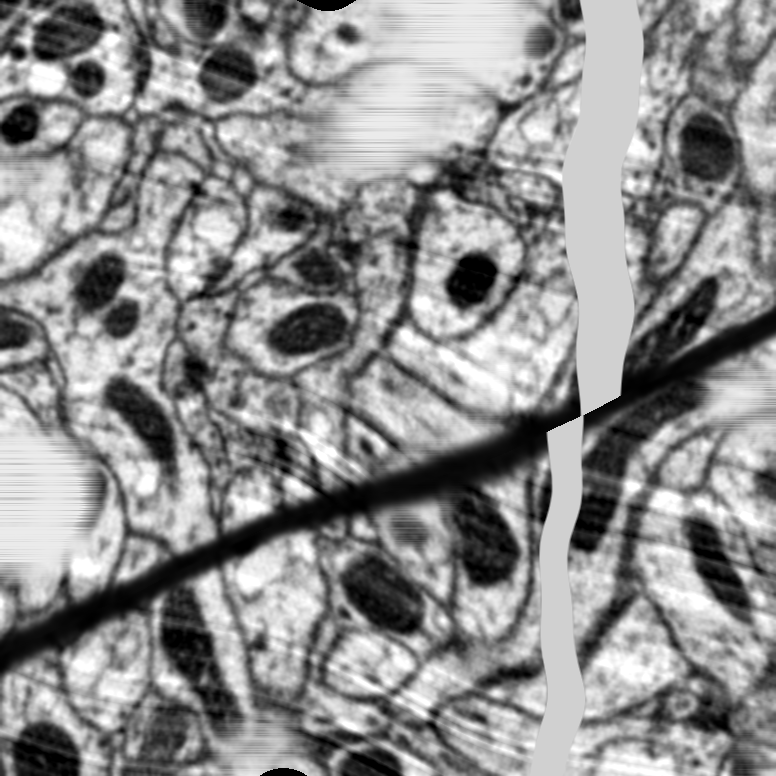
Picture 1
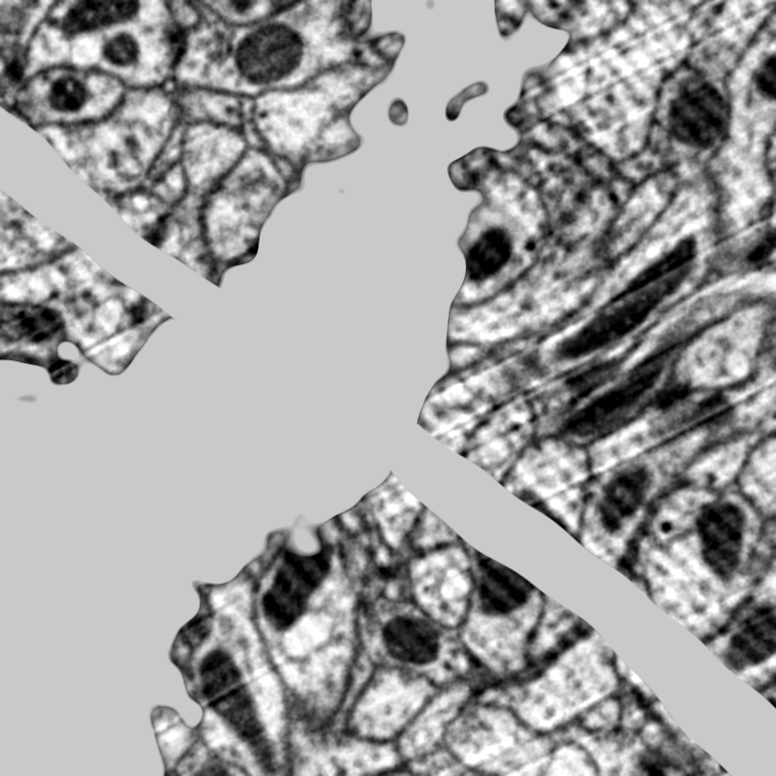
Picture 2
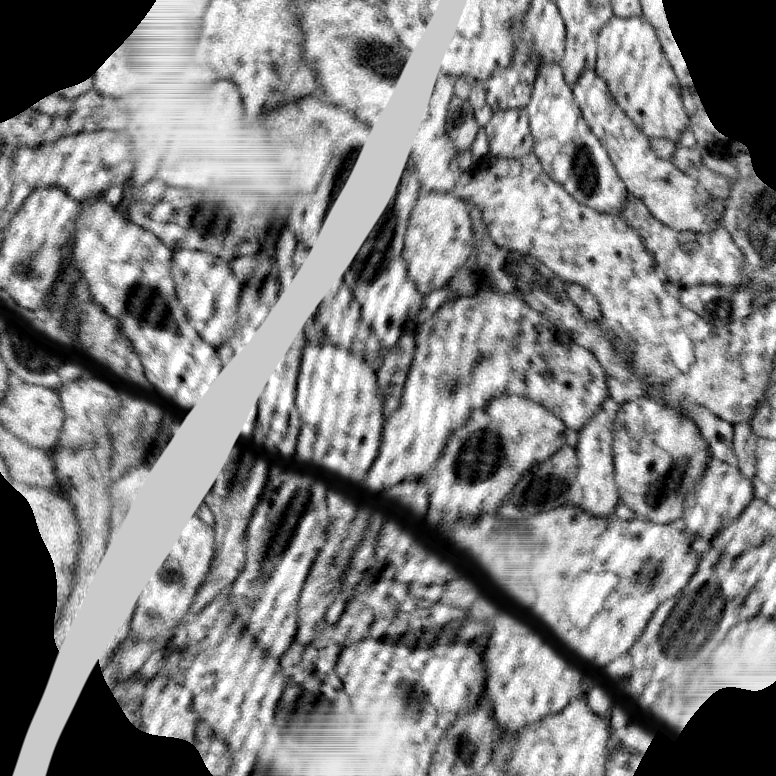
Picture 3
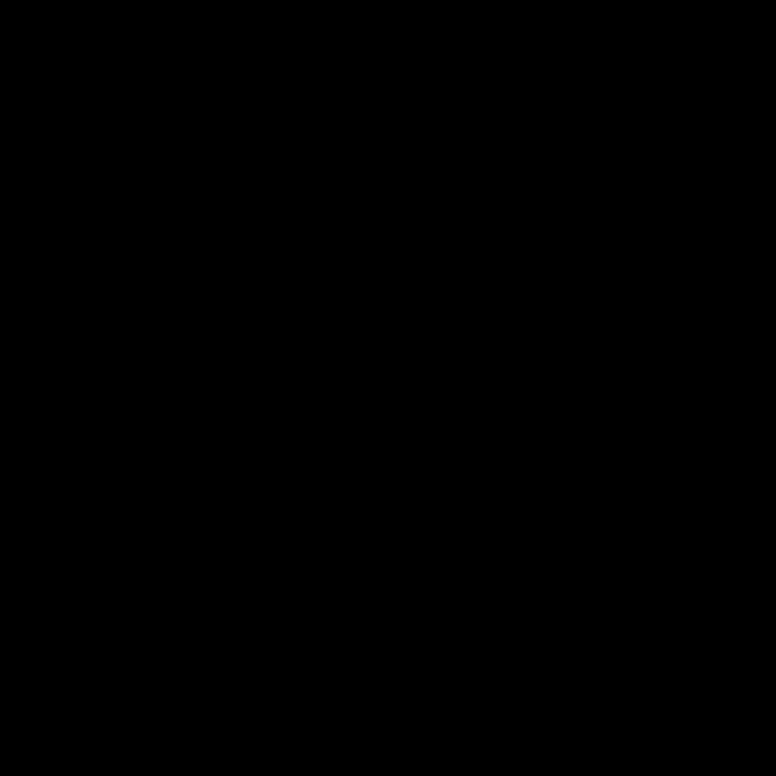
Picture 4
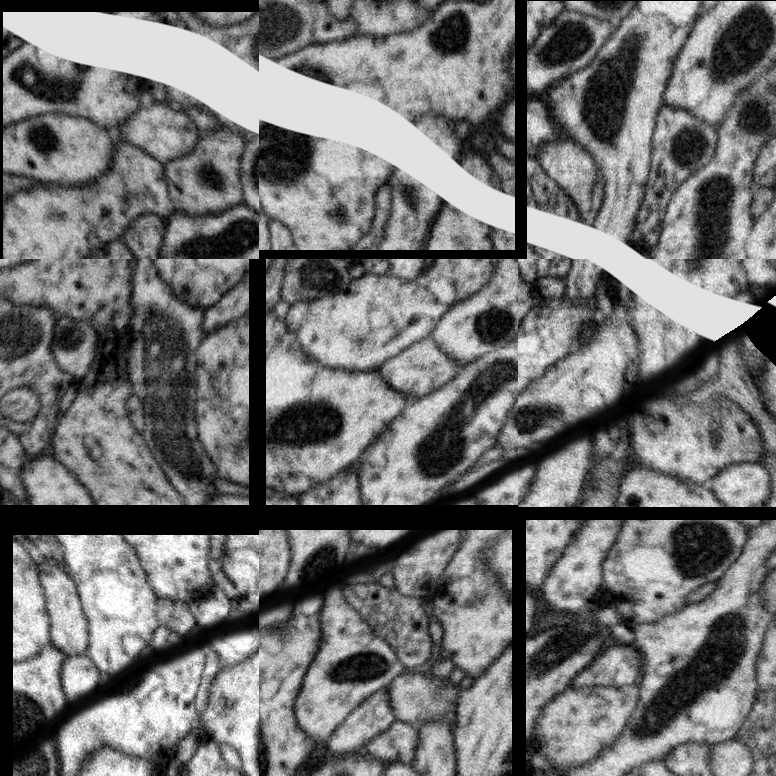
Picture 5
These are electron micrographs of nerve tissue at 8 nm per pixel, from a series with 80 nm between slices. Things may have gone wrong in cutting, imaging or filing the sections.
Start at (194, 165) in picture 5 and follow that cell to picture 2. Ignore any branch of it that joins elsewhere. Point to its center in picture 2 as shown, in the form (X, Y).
(122, 311)

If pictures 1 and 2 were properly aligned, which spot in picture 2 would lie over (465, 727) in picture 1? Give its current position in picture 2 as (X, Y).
(474, 735)

